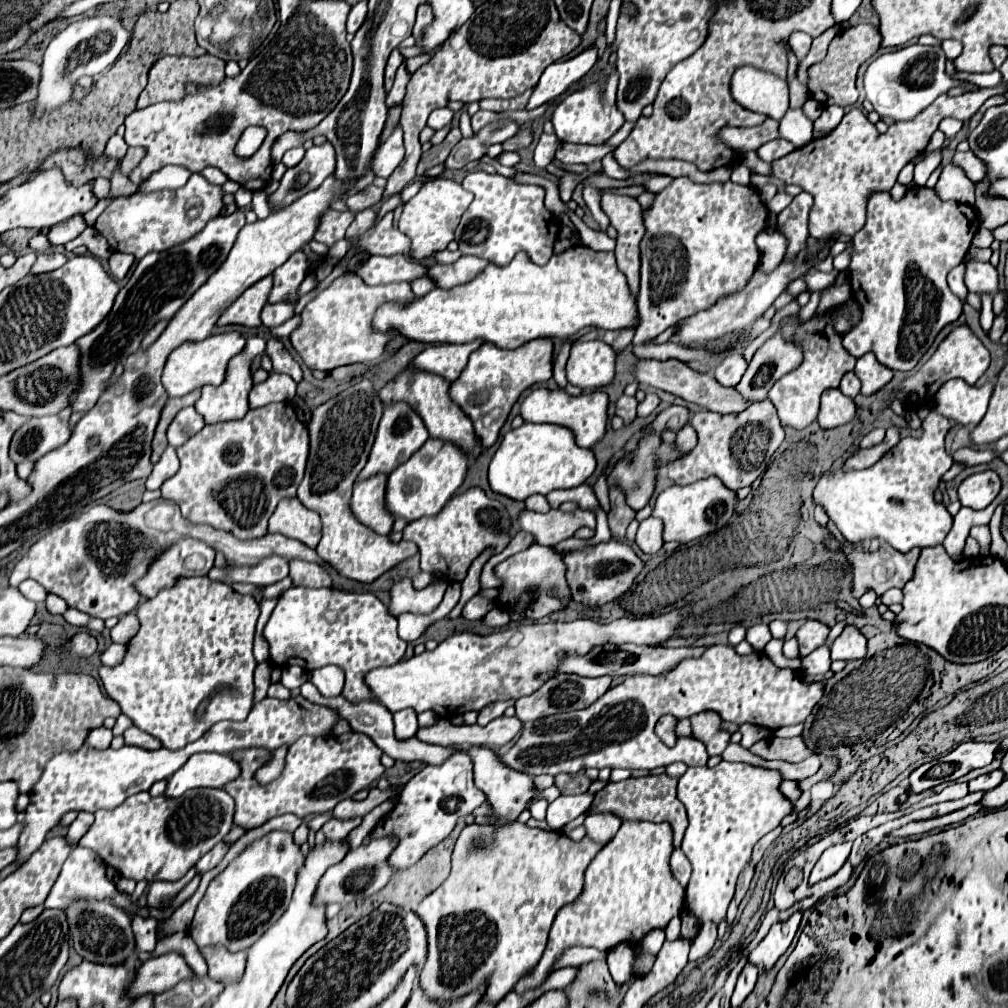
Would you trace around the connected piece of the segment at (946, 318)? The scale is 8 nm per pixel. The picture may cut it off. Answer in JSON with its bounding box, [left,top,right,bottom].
[843,188,979,370]

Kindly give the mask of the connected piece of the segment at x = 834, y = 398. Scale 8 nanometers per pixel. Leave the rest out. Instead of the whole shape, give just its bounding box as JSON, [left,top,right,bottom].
[817,390,855,430]

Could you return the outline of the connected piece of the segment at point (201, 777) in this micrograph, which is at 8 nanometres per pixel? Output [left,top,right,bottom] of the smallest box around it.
[165,752,239,798]

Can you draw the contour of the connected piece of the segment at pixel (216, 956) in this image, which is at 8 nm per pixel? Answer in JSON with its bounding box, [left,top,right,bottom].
[199,948,247,982]

